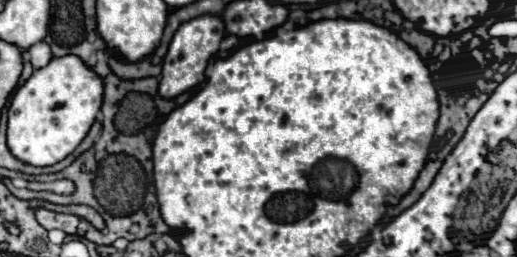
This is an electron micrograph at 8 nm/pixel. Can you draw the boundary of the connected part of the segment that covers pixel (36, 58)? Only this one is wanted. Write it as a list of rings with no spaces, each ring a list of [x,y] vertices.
[[[38,41],[38,45],[32,45],[28,49],[28,53],[30,53],[30,63],[34,65],[34,69],[40,69],[40,67],[48,65],[50,59],[52,59],[50,45],[46,45],[44,41]]]

